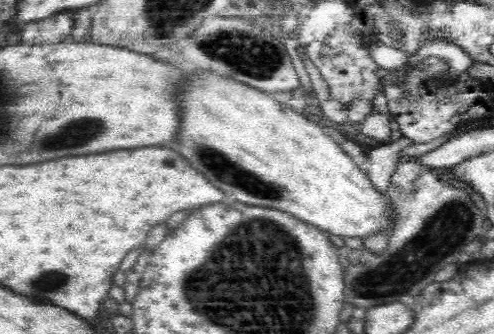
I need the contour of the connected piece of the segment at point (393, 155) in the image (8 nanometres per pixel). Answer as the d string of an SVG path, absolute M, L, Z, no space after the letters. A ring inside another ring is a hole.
M401 137L395 141L378 144L371 150L369 157L371 167L366 170L372 185L384 193L389 189L391 176L396 172L400 160L400 152L414 144L410 139Z

